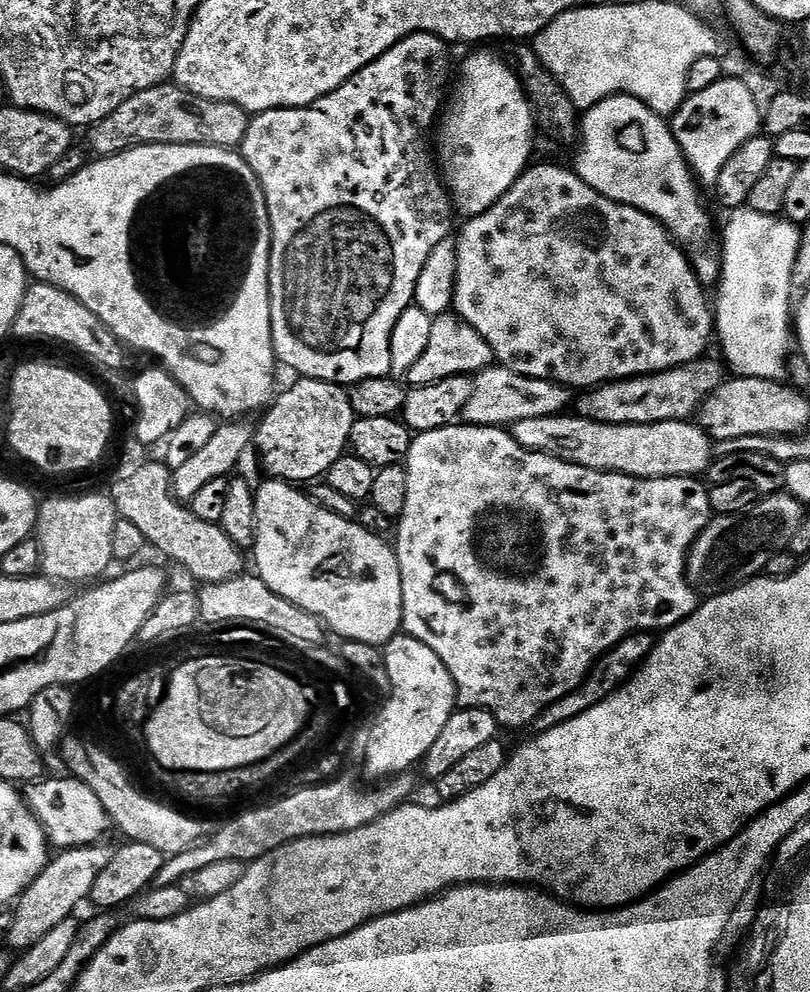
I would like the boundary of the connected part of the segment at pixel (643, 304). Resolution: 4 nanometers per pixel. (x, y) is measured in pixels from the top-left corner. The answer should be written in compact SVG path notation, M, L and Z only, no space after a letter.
M536 164L524 171L514 182L514 186L497 204L489 210L483 212L480 216L473 216L467 221L468 224L460 232L460 241L455 241L454 251L456 253L456 287L454 289L454 312L455 315L461 316L470 326L474 326L474 330L478 330L478 334L482 334L482 338L486 338L486 342L493 350L495 359L499 361L503 367L514 370L514 374L522 374L526 378L534 378L535 380L551 380L557 384L563 384L569 389L584 388L583 390L591 390L601 384L611 384L615 380L631 380L633 376L651 376L654 372L665 372L671 368L682 368L685 364L692 364L695 360L701 359L705 355L704 352L711 344L714 344L714 308L708 304L708 296L705 285L701 284L700 279L696 276L696 270L692 267L689 253L674 239L671 232L664 225L658 223L654 217L646 215L642 210L631 208L625 204L618 204L615 200L606 198L602 194L598 194L598 190L594 190L580 176L576 175L571 167L559 168L556 164Z

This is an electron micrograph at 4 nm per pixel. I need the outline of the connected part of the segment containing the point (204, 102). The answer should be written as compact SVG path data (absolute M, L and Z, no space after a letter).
M165 82L154 86L150 90L142 90L122 104L110 118L91 125L87 133L87 147L97 157L117 156L128 148L137 148L143 144L205 144L215 148L239 149L241 142L246 138L250 123L250 114L242 106L230 102L214 102L206 98L198 98L187 92L175 82Z

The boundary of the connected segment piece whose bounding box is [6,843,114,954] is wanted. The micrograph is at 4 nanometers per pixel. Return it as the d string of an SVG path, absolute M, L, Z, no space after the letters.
M99 843L91 844L89 848L65 848L49 859L40 877L15 901L16 912L11 913L12 926L6 941L13 953L19 954L42 942L42 938L46 938L54 926L69 919L75 913L72 911L83 900L87 901L91 897L94 882L98 882L98 874L106 870L114 855L111 847L104 847L103 843Z

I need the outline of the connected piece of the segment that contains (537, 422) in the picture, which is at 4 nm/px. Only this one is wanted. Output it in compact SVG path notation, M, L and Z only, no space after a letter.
M580 414L568 415L526 418L511 425L510 431L515 440L531 452L557 456L560 460L586 466L590 470L617 472L638 478L700 478L707 473L714 459L714 441L696 422L599 424L596 420L584 419Z

